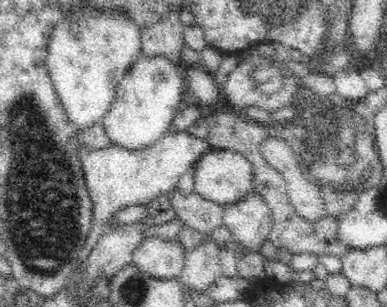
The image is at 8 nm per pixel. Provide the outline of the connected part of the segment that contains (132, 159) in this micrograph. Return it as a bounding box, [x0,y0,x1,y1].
[78,131,213,253]

